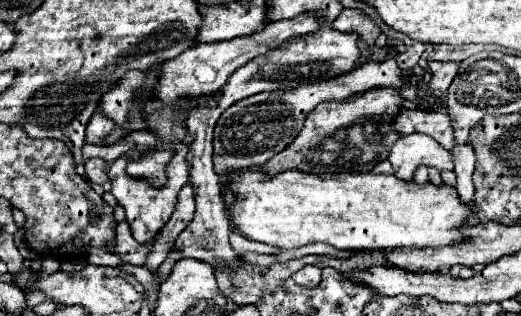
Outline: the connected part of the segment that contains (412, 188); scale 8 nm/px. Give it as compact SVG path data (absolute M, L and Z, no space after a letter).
M237 171L229 177L229 185L237 195L233 207L235 227L253 241L269 243L279 249L295 249L309 243L327 243L335 249L423 249L443 247L469 241L461 233L467 217L473 215L473 205L463 203L457 191L447 185L435 185L427 181L423 185L415 181L401 181L395 175L377 173L325 173L311 175L301 171L283 171L277 177L267 177L263 171Z

